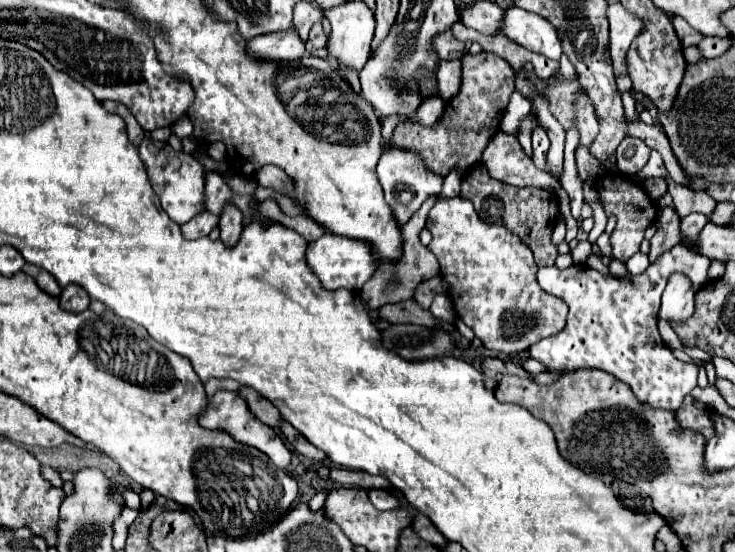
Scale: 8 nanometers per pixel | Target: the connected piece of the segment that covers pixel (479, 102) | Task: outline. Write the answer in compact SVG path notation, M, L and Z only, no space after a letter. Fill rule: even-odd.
M480 52L480 54L466 54L462 58L462 86L458 90L458 94L446 104L446 110L442 114L442 118L438 120L436 126L420 126L420 124L398 124L394 128L394 136L392 142L404 148L414 148L420 156L422 162L438 176L448 176L448 172L458 170L460 174L464 174L464 170L472 170L482 162L482 152L488 146L490 138L498 132L500 126L500 118L508 106L508 100L514 92L514 70L512 66L504 60L498 58L492 52Z

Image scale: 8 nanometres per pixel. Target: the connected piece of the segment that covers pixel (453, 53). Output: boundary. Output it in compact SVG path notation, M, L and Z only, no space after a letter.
M444 32L442 36L436 36L436 38L434 38L434 48L436 48L436 52L438 52L438 56L440 56L442 60L462 58L464 52L466 52L464 42L456 40L452 32Z

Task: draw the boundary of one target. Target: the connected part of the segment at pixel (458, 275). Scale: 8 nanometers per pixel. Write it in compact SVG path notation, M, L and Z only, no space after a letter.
M448 198L438 200L434 208L428 214L426 228L432 232L432 242L428 244L428 250L438 258L440 264L440 276L450 284L450 298L454 304L454 310L462 322L474 330L476 338L482 340L484 348L504 352L508 356L514 356L518 352L528 350L532 344L540 342L542 338L550 338L558 334L566 324L566 302L550 296L544 292L536 282L536 262L532 258L532 250L518 240L518 236L510 234L508 228L494 226L482 222L474 206L468 200L462 198Z

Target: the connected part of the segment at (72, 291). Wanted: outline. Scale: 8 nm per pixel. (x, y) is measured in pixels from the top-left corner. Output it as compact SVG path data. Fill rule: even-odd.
M70 284L62 290L60 304L68 312L84 312L90 306L90 296L78 284Z

